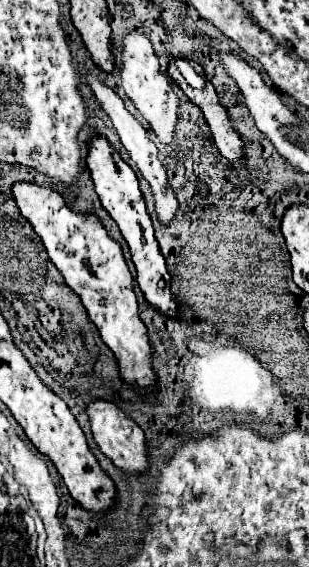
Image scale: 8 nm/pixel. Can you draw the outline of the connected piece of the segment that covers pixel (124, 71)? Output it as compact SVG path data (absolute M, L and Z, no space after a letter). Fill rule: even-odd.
M139 30L127 32L123 38L123 64L121 64L121 80L125 94L133 100L135 108L149 120L153 132L161 138L161 142L175 148L173 132L175 132L175 120L177 120L177 96L173 88L169 86L169 78L161 72L161 64L155 56L155 50L145 34Z

